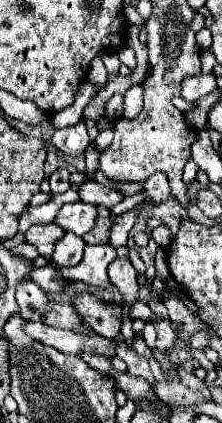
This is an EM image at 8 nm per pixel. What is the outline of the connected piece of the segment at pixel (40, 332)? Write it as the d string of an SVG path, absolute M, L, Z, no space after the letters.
M27 322L23 330L29 338L45 346L51 346L63 354L79 356L81 352L93 352L103 356L115 356L115 348L117 348L115 340L109 340L103 336L81 336L69 330L57 330L57 328L45 326L41 322Z

